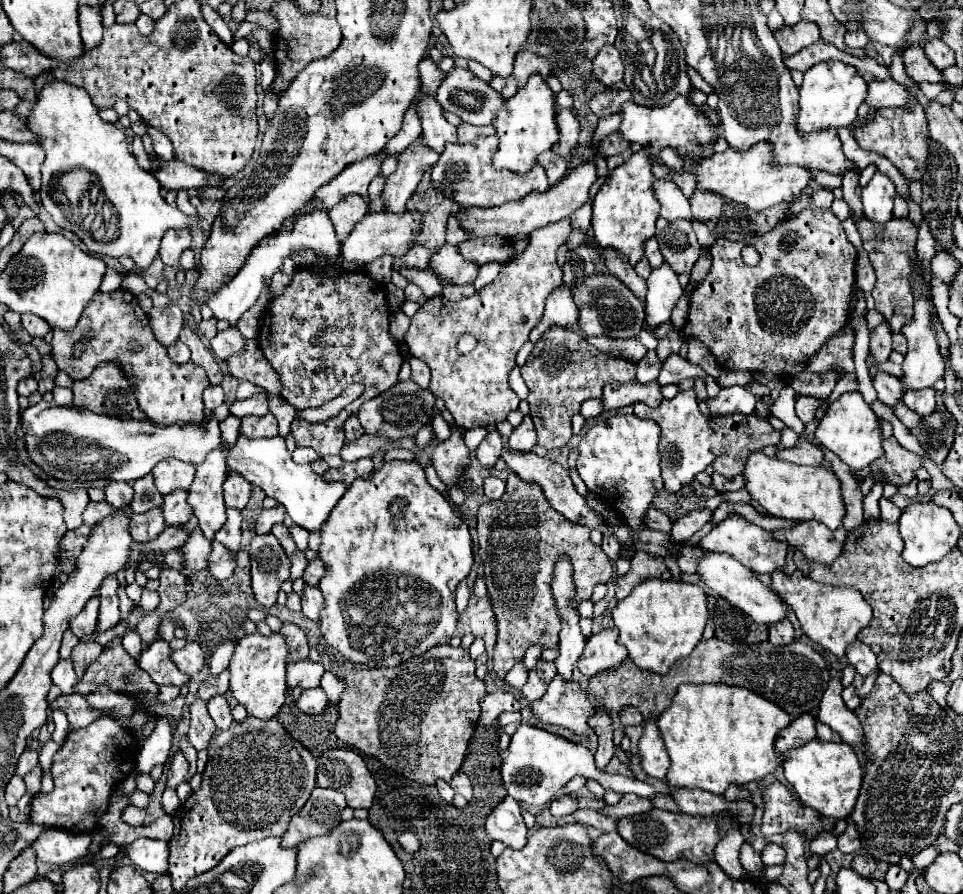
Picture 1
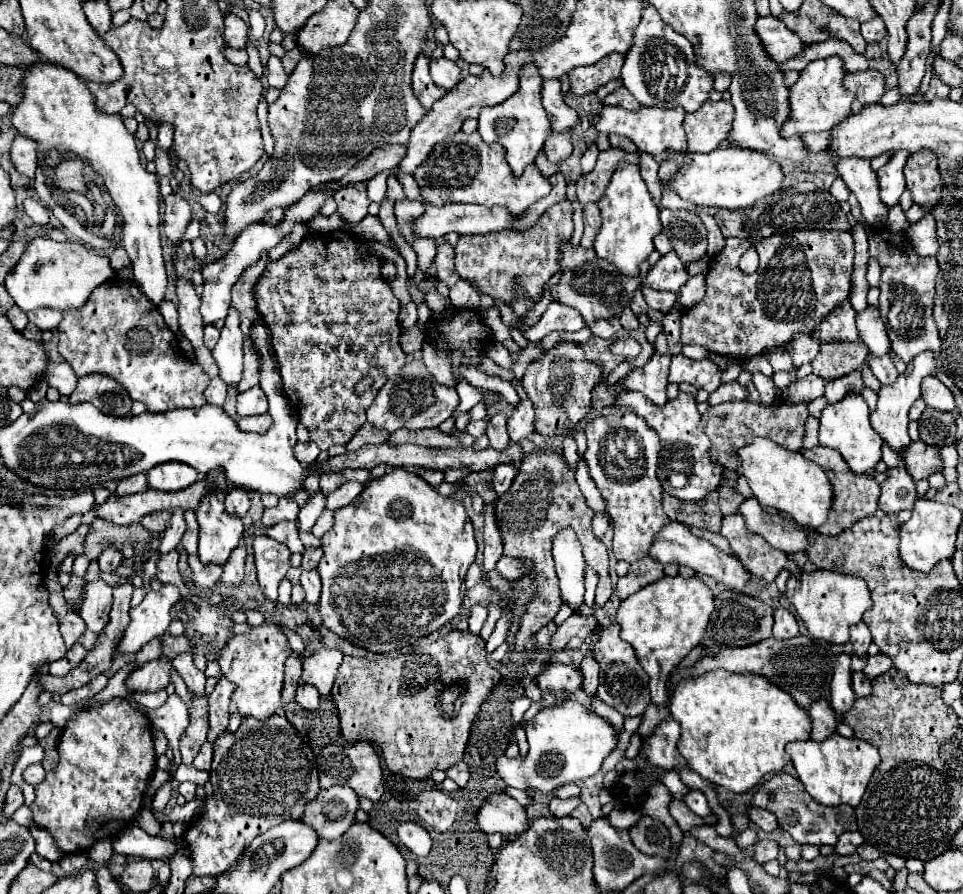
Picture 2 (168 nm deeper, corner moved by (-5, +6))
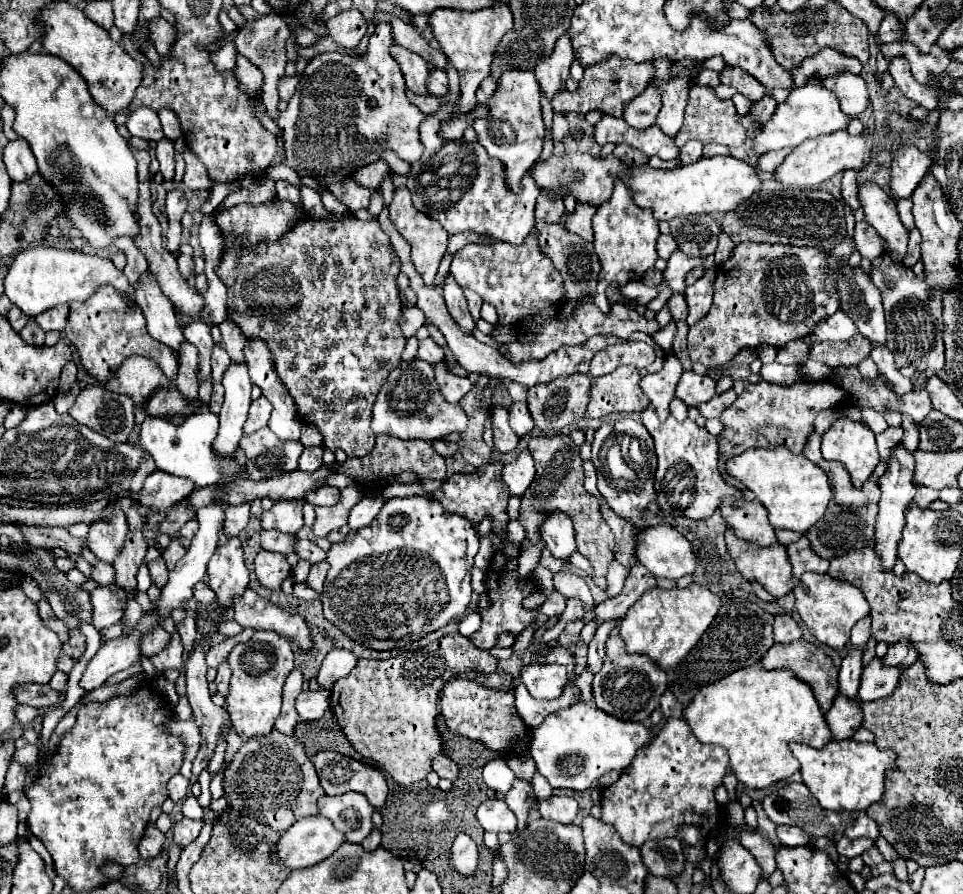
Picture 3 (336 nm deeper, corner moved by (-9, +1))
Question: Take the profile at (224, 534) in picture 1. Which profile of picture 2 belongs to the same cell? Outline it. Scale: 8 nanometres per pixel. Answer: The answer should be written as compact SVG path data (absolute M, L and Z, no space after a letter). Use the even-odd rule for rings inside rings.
M244 545L236 547L234 553L230 555L228 563L224 565L224 573L220 577L222 583L226 583L228 587L238 587L242 583L242 577L244 577L244 557L246 557Z

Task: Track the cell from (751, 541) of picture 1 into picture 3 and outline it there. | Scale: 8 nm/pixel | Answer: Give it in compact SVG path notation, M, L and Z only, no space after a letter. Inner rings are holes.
M726 528L724 540L726 540L726 548L728 548L730 556L734 558L736 566L738 566L738 572L748 580L760 582L774 598L780 598L780 596L788 594L792 588L802 584L800 580L792 576L792 566L790 566L790 560L786 556L786 546L774 544L770 548L764 548L764 546L758 546L754 542L740 540L732 528Z

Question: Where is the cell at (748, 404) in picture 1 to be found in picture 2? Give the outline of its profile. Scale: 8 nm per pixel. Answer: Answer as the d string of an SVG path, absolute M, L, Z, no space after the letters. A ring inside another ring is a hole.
M738 381L722 383L722 385L708 397L708 405L718 405L718 403L724 403L724 401L746 399L746 397L748 397L748 391L746 391Z

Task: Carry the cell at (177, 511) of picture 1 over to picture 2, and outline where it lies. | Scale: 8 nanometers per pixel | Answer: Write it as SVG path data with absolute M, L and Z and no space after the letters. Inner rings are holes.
M176 509L176 511L172 513L172 519L170 519L170 523L168 523L166 531L162 533L162 541L160 541L158 551L160 551L160 553L164 553L164 555L166 555L166 553L170 553L170 551L174 551L174 549L178 547L180 539L182 539L184 529L186 529L184 511L182 511L182 509Z

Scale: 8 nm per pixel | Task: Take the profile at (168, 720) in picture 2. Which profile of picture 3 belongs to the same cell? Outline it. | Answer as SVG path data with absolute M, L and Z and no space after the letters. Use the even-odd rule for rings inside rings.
M182 696L182 698L178 700L178 704L176 704L176 708L174 708L174 716L176 716L178 720L190 720L190 718L192 718L192 710L190 710L190 704L188 704L186 696Z

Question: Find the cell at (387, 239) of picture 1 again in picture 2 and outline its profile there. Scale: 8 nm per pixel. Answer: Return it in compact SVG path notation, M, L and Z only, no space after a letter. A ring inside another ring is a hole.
M452 203L446 207L426 205L426 213L414 223L414 231L420 237L440 239L450 231L458 235L492 233L510 229L516 219L504 207L484 207L484 205L464 205Z

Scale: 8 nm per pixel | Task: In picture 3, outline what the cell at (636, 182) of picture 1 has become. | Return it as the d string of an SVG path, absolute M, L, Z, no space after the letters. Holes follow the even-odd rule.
M616 180L612 198L596 210L592 226L594 226L594 250L602 260L602 276L600 276L602 286L614 284L622 286L628 284L630 280L640 280L642 274L654 266L658 258L656 240L660 236L658 220L654 218L652 210L642 210L640 206L634 204L632 192L622 180Z

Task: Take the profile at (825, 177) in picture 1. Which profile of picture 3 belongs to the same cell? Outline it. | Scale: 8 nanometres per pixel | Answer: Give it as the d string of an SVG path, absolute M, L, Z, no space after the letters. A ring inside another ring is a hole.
M856 222L856 230L854 230L854 240L858 246L858 252L868 258L874 260L876 256L880 256L884 252L884 238L868 224L868 222Z

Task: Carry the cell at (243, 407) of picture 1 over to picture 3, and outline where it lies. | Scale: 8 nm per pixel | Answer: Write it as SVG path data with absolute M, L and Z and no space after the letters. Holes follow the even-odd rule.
M260 396L258 400L254 400L250 404L250 412L248 412L248 420L244 424L244 434L252 434L264 426L268 426L268 418L270 418L270 412L272 412L272 404Z

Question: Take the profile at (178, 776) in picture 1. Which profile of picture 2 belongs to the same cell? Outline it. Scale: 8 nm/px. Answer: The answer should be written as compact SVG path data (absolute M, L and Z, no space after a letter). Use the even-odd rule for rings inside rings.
M192 697L190 703L190 725L180 737L182 763L192 765L200 747L206 743L208 733L208 703L206 697Z

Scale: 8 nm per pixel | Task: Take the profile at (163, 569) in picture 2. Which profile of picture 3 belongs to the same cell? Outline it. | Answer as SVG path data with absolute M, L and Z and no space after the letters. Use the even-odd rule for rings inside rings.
M156 558L152 562L148 562L148 570L150 570L150 576L152 576L152 582L162 588L168 580L168 568L166 568L166 562L162 558Z

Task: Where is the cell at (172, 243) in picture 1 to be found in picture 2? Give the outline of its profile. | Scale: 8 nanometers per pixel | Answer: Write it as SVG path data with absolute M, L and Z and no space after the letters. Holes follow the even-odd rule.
M172 193L164 197L164 231L172 243L178 243L190 223L192 207L186 199Z

